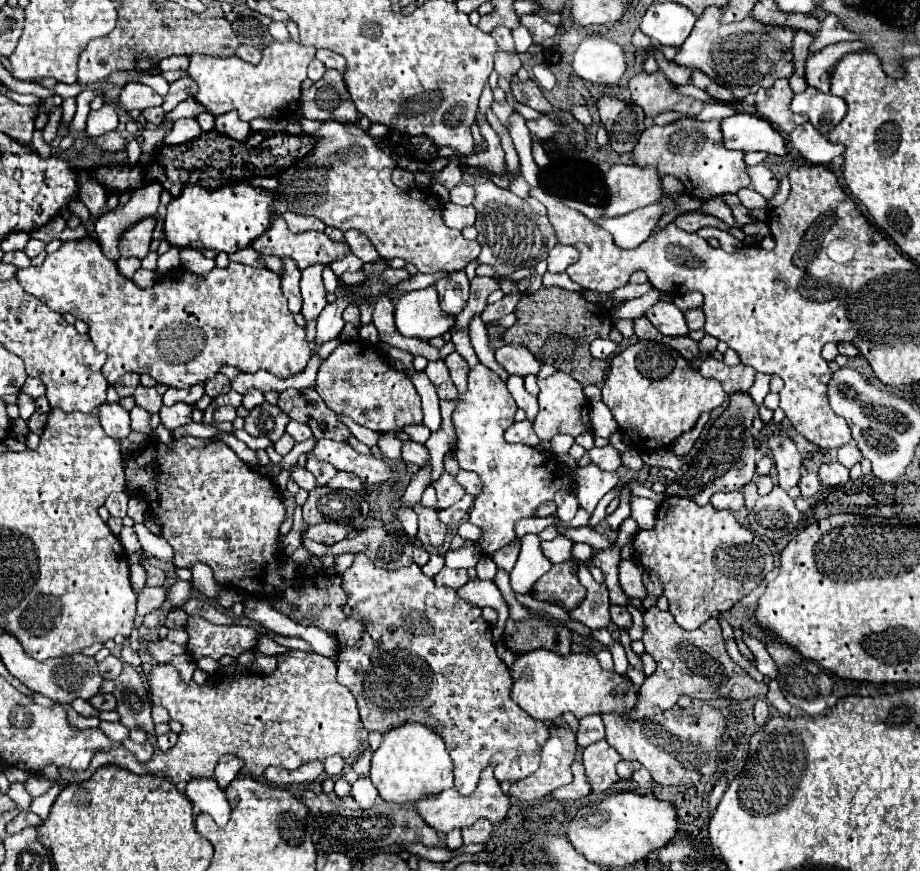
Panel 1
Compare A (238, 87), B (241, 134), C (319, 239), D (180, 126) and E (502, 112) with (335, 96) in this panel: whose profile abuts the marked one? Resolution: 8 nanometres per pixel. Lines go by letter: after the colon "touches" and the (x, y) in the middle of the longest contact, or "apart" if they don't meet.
A: touches (298, 100)
B: apart
C: apart
D: apart
E: apart

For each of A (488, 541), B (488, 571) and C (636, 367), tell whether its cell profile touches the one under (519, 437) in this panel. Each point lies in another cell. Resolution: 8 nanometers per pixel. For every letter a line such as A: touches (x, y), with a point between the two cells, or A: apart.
A: touches (514, 442)
B: apart
C: apart

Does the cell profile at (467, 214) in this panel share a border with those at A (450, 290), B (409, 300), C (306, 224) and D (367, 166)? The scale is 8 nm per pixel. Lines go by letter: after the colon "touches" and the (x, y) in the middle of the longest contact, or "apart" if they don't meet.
A: apart
B: apart
C: apart
D: touches (445, 223)

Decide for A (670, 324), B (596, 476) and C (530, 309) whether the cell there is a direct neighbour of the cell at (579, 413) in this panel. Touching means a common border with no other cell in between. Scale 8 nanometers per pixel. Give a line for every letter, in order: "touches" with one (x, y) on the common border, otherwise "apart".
A: apart
B: apart
C: touches (572, 377)

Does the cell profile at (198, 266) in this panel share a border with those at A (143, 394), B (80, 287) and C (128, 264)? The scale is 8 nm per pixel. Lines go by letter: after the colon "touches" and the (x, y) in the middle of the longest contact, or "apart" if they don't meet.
A: apart
B: touches (195, 273)
C: apart

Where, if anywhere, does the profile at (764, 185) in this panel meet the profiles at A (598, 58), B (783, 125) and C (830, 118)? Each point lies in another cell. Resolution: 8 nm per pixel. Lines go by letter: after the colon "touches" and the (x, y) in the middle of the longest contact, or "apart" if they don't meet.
A: apart
B: apart
C: apart

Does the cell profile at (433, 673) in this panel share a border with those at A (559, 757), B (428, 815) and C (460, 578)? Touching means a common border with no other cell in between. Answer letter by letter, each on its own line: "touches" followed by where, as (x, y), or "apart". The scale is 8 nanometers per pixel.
A: touches (539, 757)
B: touches (478, 781)
C: touches (443, 585)

